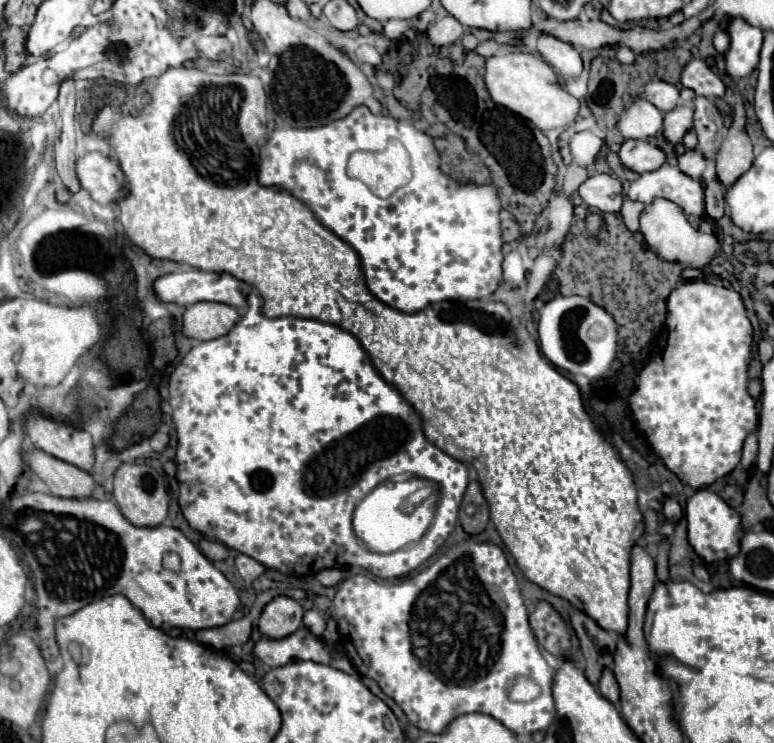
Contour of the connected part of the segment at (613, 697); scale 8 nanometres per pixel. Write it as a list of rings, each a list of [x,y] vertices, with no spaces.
[[[608,670],[602,672],[600,684],[598,684],[598,692],[600,692],[600,696],[604,696],[608,702],[618,704],[618,682],[616,682],[616,678],[614,678],[612,672],[608,672]]]

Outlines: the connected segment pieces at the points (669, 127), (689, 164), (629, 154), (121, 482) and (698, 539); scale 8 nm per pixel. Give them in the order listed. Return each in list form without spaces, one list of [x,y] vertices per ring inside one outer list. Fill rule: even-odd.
[[[678,106],[664,116],[664,136],[670,142],[680,142],[686,130],[692,128],[692,110],[688,106]]]
[[[694,148],[694,150],[686,150],[684,154],[678,154],[678,166],[682,172],[694,176],[694,178],[700,178],[702,172],[706,170],[706,156],[700,152],[700,148]]]
[[[624,140],[618,156],[626,168],[638,174],[652,172],[666,162],[666,152],[648,140]]]
[[[122,464],[114,474],[114,500],[120,506],[122,514],[136,526],[156,528],[164,524],[168,516],[170,496],[164,482],[164,476],[146,464]]]
[[[700,488],[686,500],[686,522],[688,522],[688,544],[704,562],[730,560],[732,556],[736,556],[736,552],[740,552],[742,516],[710,488]]]

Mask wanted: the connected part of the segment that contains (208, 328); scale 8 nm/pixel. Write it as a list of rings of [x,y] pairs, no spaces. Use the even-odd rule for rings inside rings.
[[[198,302],[186,308],[182,316],[182,330],[194,340],[214,340],[232,330],[232,324],[240,320],[240,312],[220,302]]]

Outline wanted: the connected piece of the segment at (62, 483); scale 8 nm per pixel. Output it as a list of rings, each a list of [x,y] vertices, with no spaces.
[[[32,450],[26,454],[26,462],[32,468],[32,472],[38,474],[38,478],[48,484],[48,488],[54,496],[92,498],[98,488],[96,480],[88,472],[84,472],[72,464],[66,464],[62,460],[56,460],[50,454]]]

